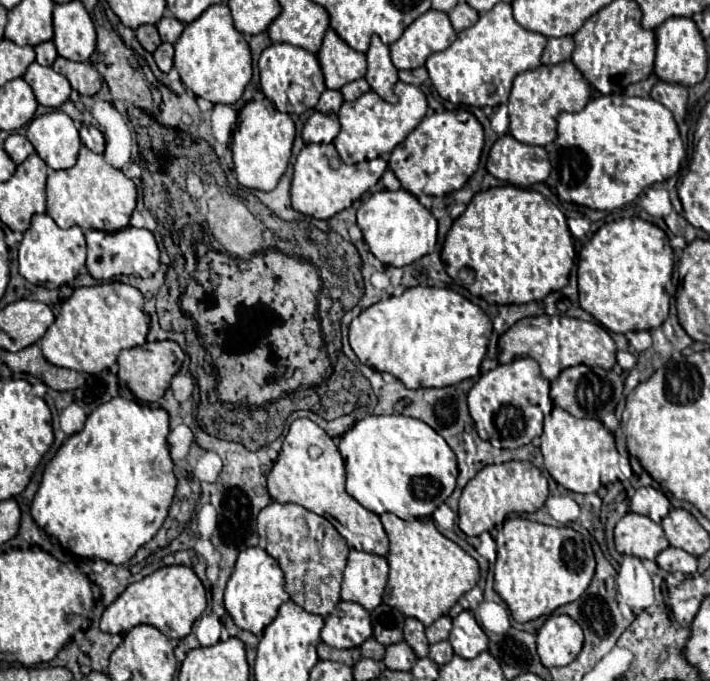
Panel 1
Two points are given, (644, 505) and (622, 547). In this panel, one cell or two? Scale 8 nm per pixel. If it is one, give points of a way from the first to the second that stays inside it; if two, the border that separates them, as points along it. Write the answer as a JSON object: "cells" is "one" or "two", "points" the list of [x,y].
{"cells":"two","points":[[630,510],[633,513],[645,515],[645,517],[649,517],[649,519],[652,519],[653,521],[655,521],[655,523],[660,524]]}

